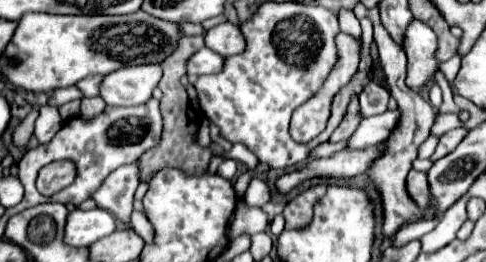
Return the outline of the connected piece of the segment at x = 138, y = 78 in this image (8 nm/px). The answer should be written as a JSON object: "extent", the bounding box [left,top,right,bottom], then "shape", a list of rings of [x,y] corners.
{"extent":[99,65,161,107],"shape":[[[135,65],[109,73],[99,87],[99,95],[111,107],[141,105],[151,99],[161,79],[159,65]]]}

